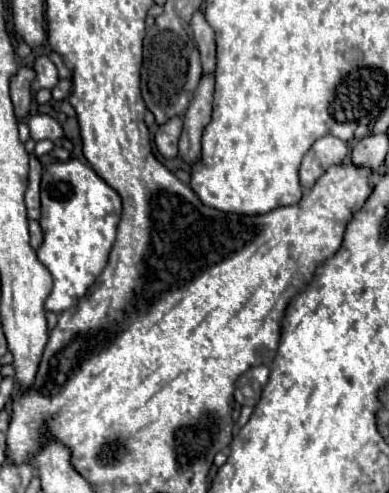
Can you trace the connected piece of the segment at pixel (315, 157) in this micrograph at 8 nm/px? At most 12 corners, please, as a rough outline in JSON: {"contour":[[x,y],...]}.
{"contour":[[318,139],[302,161],[300,185],[310,189],[330,165],[344,163],[348,145]]}

